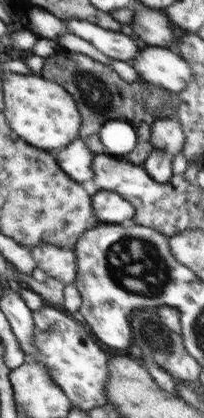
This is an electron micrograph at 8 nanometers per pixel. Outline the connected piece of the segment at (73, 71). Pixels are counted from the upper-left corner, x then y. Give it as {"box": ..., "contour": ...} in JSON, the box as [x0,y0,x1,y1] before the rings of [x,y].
{"box":[41,48,179,165],"contour":[[[64,48],[57,50],[55,54],[45,58],[41,75],[45,79],[57,82],[73,97],[82,119],[79,137],[85,142],[85,144],[87,144],[87,148],[89,148],[89,150],[91,150],[91,152],[93,152],[95,155],[107,154],[107,149],[105,149],[105,145],[103,145],[103,142],[100,139],[101,126],[103,126],[103,124],[109,120],[121,120],[125,121],[125,123],[129,123],[129,125],[135,129],[136,133],[136,146],[133,148],[133,151],[131,151],[129,158],[134,164],[143,165],[143,162],[145,162],[147,156],[149,156],[151,150],[153,149],[153,146],[151,146],[151,124],[153,124],[155,120],[161,118],[162,116],[173,116],[177,114],[177,105],[179,102],[176,100],[175,95],[174,100],[167,100],[167,103],[163,105],[163,110],[159,111],[159,113],[155,113],[155,115],[153,115],[153,113],[147,113],[147,111],[145,111],[145,107],[143,107],[143,102],[145,102],[145,83],[142,83],[141,79],[132,83],[128,83],[121,79],[119,75],[117,75],[117,72],[115,72],[110,65],[108,66],[96,61],[95,59],[83,53],[69,51]]]}

